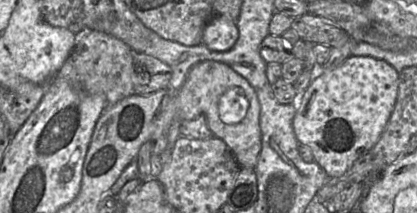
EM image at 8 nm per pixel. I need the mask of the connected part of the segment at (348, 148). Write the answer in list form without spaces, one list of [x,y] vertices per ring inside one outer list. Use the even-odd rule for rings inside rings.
[[[350,56],[340,66],[323,70],[313,79],[297,106],[292,121],[299,144],[309,146],[329,177],[342,176],[378,142],[394,109],[399,72],[385,60]]]

